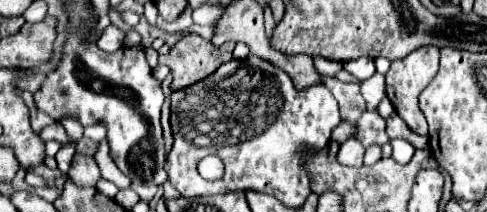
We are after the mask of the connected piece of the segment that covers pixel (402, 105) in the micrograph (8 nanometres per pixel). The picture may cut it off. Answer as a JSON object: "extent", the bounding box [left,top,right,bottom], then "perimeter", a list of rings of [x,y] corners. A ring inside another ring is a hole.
{"extent":[386,47,440,135],"perimeter":[[[420,47],[412,55],[400,59],[400,61],[392,61],[392,65],[386,73],[386,95],[388,95],[388,99],[392,101],[400,119],[418,135],[428,135],[428,123],[426,123],[424,113],[418,107],[418,95],[428,87],[432,77],[436,77],[438,57],[440,57],[440,53],[438,53],[436,47]]]}

